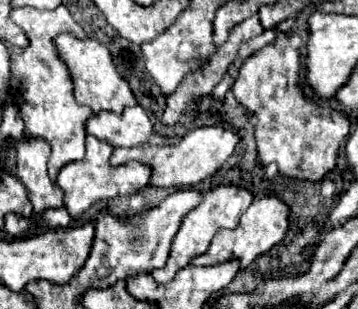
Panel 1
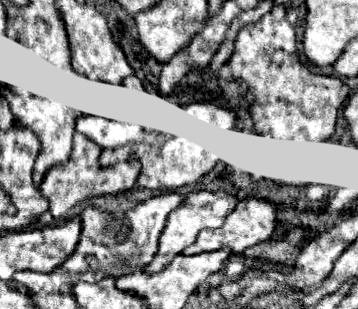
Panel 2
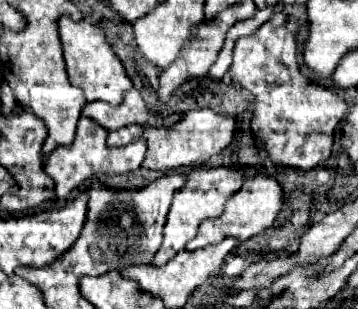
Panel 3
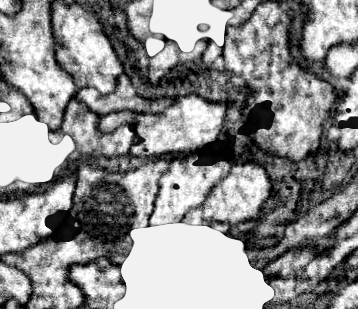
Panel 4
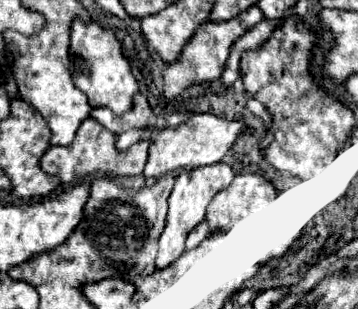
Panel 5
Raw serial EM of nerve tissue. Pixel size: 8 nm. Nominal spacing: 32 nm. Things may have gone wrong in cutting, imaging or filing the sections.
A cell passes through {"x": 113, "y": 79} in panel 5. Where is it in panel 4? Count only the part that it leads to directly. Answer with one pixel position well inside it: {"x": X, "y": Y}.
{"x": 81, "y": 46}

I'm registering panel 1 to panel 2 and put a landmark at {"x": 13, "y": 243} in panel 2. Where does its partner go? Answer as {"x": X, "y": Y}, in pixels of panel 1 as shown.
{"x": 27, "y": 248}

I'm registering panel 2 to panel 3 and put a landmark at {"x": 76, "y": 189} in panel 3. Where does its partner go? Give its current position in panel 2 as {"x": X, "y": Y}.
{"x": 71, "y": 208}

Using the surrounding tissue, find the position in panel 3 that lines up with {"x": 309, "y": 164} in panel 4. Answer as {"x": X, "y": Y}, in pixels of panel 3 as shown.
{"x": 322, "y": 174}

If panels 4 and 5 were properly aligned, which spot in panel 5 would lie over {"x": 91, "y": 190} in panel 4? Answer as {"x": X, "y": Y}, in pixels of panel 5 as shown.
{"x": 103, "y": 208}

